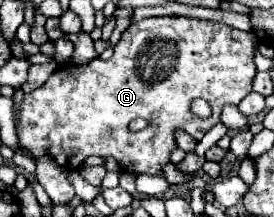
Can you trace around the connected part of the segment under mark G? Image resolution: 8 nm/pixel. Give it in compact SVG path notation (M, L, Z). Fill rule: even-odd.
M171 17L171 33L163 35L155 29L137 33L127 29L115 45L115 55L109 61L95 59L85 65L59 65L41 87L23 97L17 109L17 145L29 151L35 159L49 155L65 171L77 171L83 167L87 157L101 155L117 159L125 173L161 175L161 167L169 163L169 155L177 147L173 137L177 127L185 129L193 139L203 139L203 135L219 123L223 105L239 105L239 101L251 93L251 81L257 73L253 63L255 43L257 39L253 33L239 31L225 23L189 17ZM197 97L211 105L211 117L203 119L191 113L191 101ZM137 117L147 119L149 125L143 131L133 133L127 129L127 123Z

